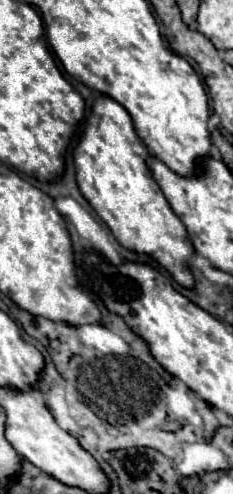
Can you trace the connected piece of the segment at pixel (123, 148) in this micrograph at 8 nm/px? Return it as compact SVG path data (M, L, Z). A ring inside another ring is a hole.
M96 96L92 114L86 118L86 126L74 150L76 182L82 196L124 248L150 254L176 278L178 284L192 286L194 280L186 264L194 254L192 242L184 224L166 202L160 186L154 182L152 172L146 166L146 156L148 150L140 144L126 108L110 96Z

